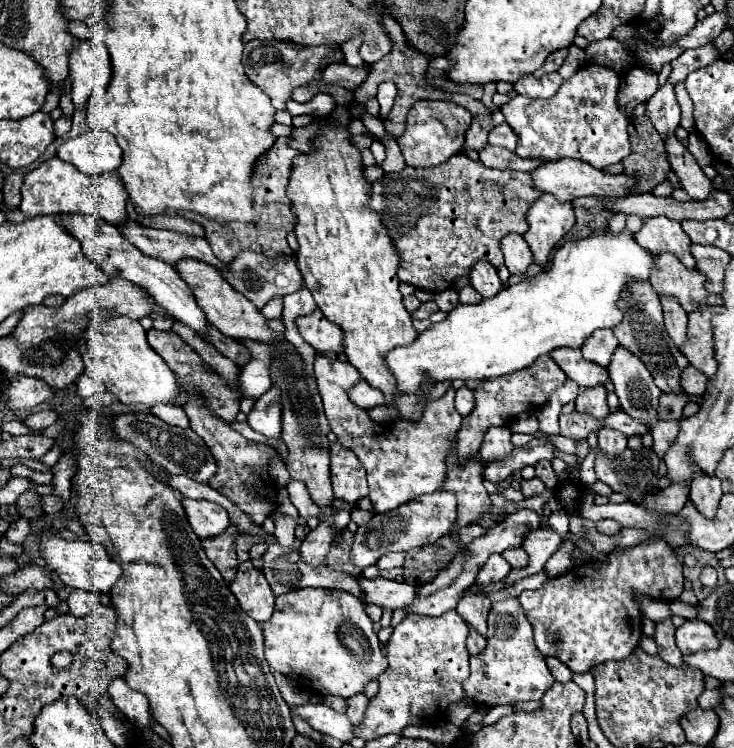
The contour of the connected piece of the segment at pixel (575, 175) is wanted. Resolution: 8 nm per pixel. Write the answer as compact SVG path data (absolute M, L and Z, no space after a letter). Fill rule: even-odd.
M556 160L556 162L542 164L540 168L536 168L532 172L532 178L534 178L536 188L540 188L542 192L550 192L558 200L568 200L568 202L572 202L580 196L616 196L616 198L622 198L622 196L628 196L632 192L632 188L636 186L634 176L608 174L608 172L598 170L598 168L594 168L582 160Z

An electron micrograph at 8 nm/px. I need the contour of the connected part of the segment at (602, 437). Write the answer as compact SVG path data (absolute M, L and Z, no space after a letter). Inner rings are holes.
M602 428L598 432L598 446L602 448L604 454L608 456L618 456L620 452L626 450L626 436L618 430L612 428Z

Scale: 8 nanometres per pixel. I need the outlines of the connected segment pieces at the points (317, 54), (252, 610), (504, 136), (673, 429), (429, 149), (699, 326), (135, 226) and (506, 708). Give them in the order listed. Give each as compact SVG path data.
M252 40L244 46L242 66L246 70L248 80L270 96L272 106L276 110L286 110L286 102L290 100L292 90L308 84L322 70L322 60L334 50L340 50L340 46L296 46L292 42L280 40Z
M250 560L240 564L236 572L236 580L230 584L230 590L236 596L240 608L256 622L262 624L272 616L276 596L268 580L264 578L262 570L256 570Z
M504 122L500 126L496 126L490 134L488 134L488 144L492 146L502 146L502 148L508 148L508 150L514 150L516 148L516 134L512 132L512 128Z
M682 418L670 421L660 420L651 427L651 433L654 439L652 449L661 459L663 459L664 454L679 432L680 420Z
M418 100L408 112L408 122L404 134L398 138L400 150L408 166L438 166L446 162L450 156L464 150L466 130L470 126L470 112L454 102L446 100Z
M700 306L688 314L688 340L680 346L680 352L688 362L704 376L716 374L716 360L712 348L712 316L716 306Z
M128 220L126 226L120 228L120 232L124 234L126 240L130 240L146 256L160 258L170 264L174 264L180 258L194 258L194 260L202 260L218 270L226 270L226 266L228 266L212 254L210 244L204 238L192 238L192 236L178 234L172 230L144 228L134 220Z
M514 705L494 706L481 721L481 726L485 727L497 722L500 718L514 712Z

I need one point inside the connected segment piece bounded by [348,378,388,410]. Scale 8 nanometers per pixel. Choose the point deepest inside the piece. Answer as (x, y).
(363, 395)

